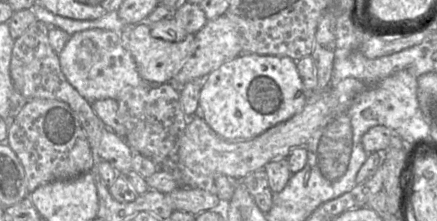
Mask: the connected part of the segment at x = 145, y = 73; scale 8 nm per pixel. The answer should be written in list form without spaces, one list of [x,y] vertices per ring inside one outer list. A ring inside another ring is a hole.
[[[141,22],[135,25],[126,25],[120,32],[123,47],[133,56],[139,75],[148,83],[167,83],[171,82],[179,72],[182,64],[190,55],[195,35],[187,34],[181,41],[169,42],[160,38],[153,37],[151,25]]]

